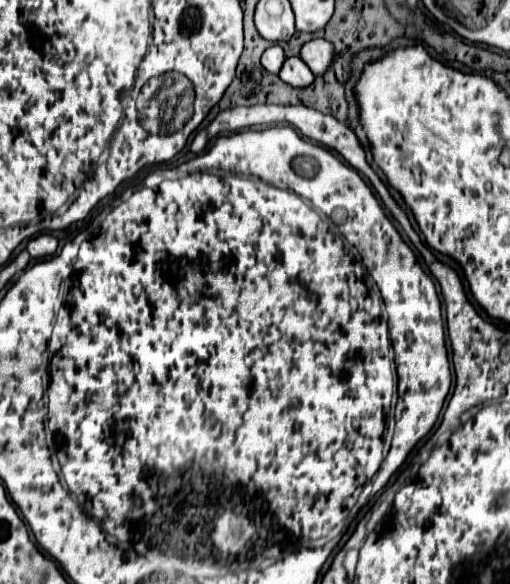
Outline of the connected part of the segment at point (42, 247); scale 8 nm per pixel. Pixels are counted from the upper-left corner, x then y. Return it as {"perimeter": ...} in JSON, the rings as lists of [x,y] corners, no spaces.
{"perimeter":[[[41,233],[33,239],[29,239],[29,243],[27,243],[27,251],[35,259],[49,257],[55,253],[55,249],[57,249],[57,239],[51,233]]]}

